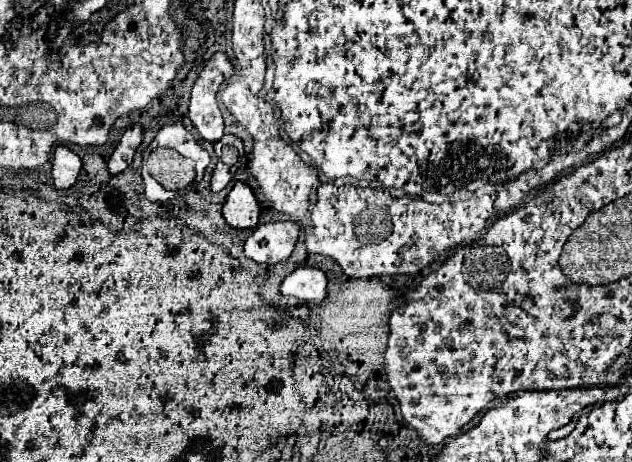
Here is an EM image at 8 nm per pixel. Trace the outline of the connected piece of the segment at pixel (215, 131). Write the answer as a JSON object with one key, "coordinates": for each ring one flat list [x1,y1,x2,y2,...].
{"coordinates":[[216,52,202,72,198,74,192,94,190,94,190,120,200,132,200,136,208,142,218,142,224,134,222,112,216,104,216,92,226,76,232,76,234,70,230,68,230,60,224,52]]}

